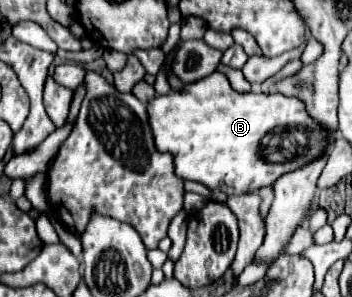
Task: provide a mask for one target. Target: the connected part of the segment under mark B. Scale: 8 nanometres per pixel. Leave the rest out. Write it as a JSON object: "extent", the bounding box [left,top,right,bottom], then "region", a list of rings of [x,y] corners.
{"extent":[149,72,329,196],"region":[[[215,72],[207,78],[187,84],[183,92],[169,92],[165,96],[155,96],[149,106],[149,124],[155,136],[155,146],[161,152],[171,152],[175,156],[175,174],[185,180],[195,180],[211,190],[221,190],[227,196],[257,192],[315,158],[321,158],[327,150],[329,132],[315,122],[299,98],[283,96],[279,92],[235,92],[225,74]]]}

